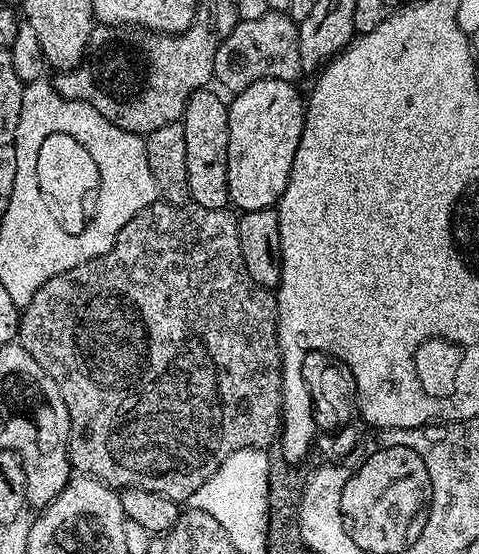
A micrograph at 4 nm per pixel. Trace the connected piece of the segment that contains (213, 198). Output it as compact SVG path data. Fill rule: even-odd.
M218 90L195 91L183 110L185 129L185 169L189 169L190 202L205 209L224 210L229 203L229 113Z

